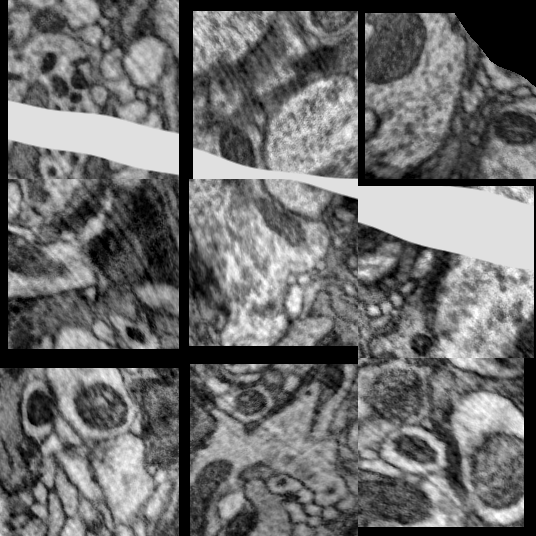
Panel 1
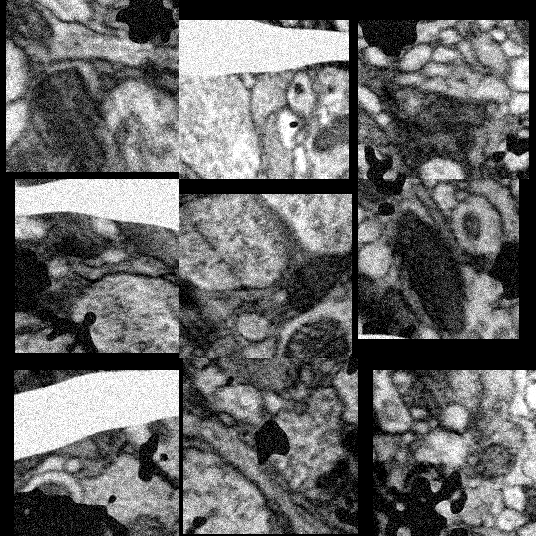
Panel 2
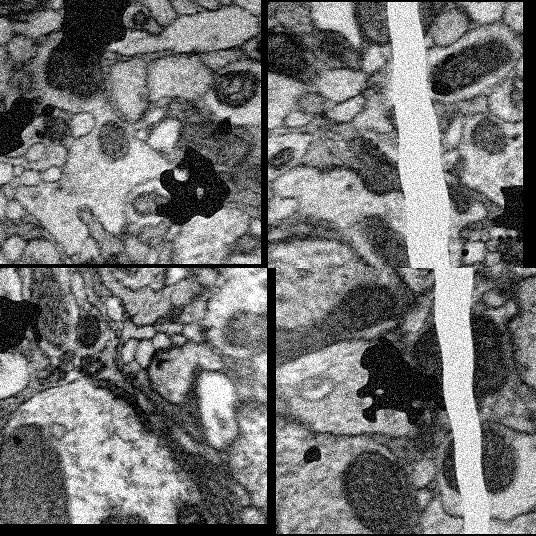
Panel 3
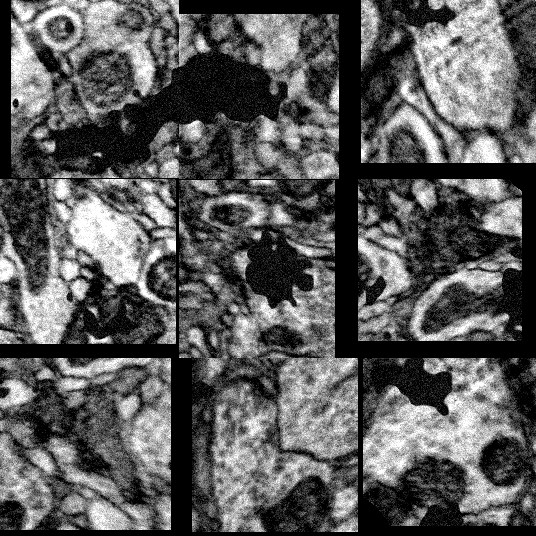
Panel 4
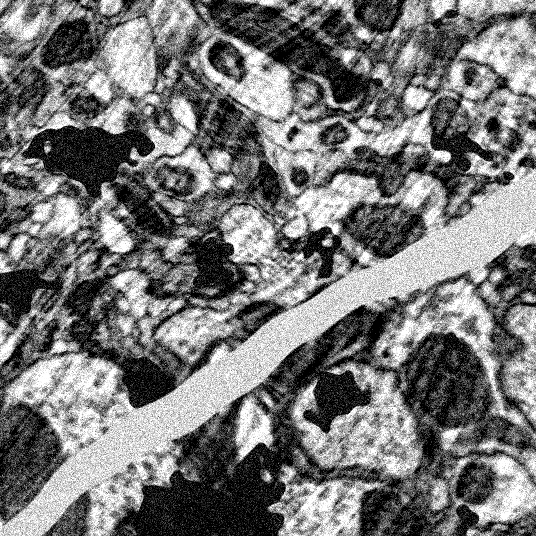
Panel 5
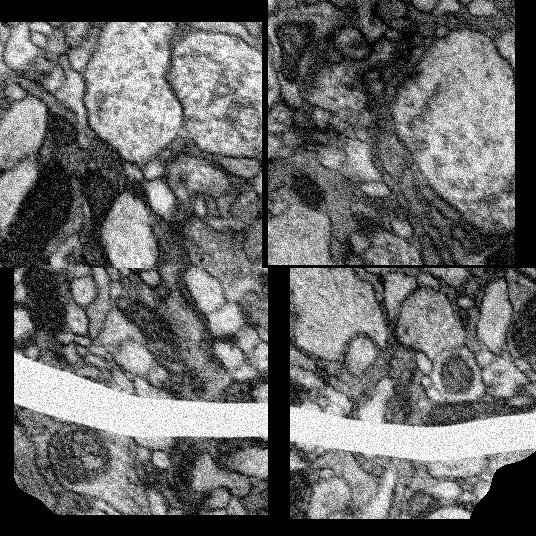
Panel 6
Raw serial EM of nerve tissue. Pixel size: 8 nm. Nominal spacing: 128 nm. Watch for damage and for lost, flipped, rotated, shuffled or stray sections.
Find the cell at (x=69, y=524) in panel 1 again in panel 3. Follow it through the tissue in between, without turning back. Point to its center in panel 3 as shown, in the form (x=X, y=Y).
(x=156, y=0)

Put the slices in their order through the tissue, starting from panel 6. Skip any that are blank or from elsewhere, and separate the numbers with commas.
6, 2, 4, 1, 3, 5

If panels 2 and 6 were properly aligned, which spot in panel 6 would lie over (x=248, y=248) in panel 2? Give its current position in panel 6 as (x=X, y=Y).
(x=223, y=81)

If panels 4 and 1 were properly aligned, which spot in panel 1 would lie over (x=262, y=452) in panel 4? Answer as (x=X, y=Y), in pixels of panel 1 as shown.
(x=387, y=127)

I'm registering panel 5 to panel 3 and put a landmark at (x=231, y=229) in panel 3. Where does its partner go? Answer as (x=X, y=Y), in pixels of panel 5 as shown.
(x=269, y=230)

